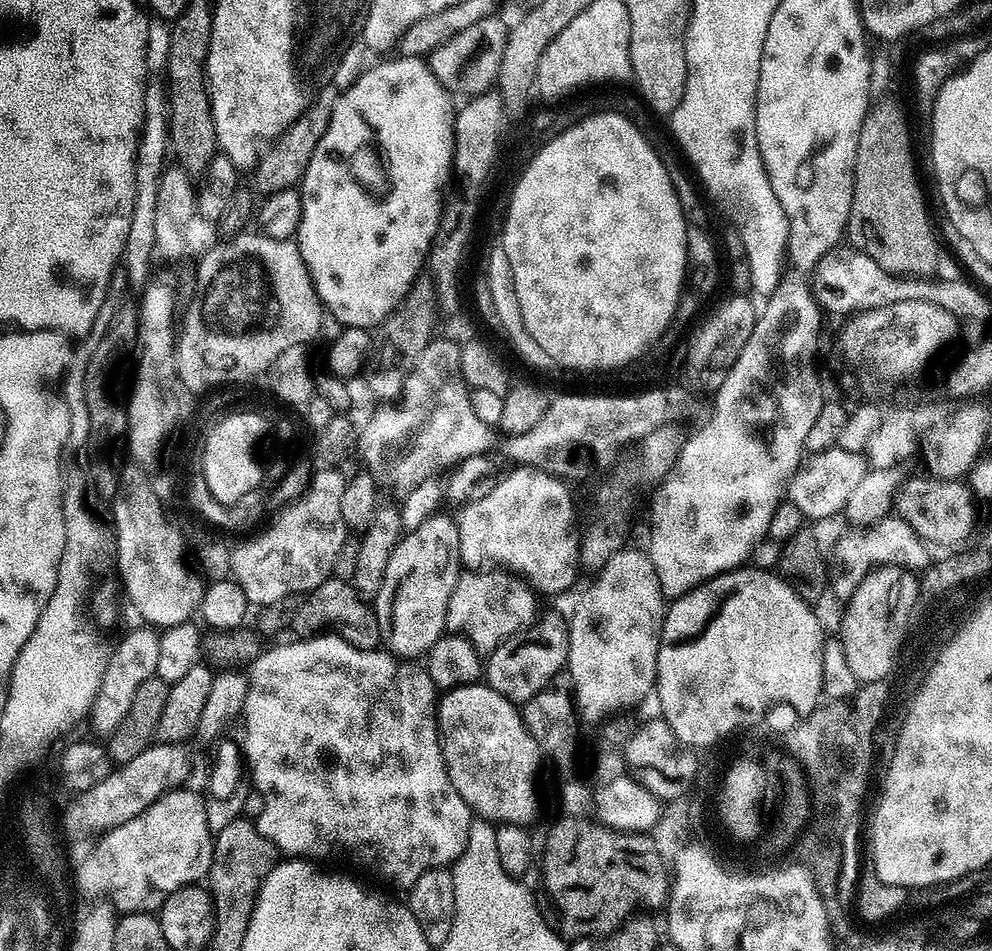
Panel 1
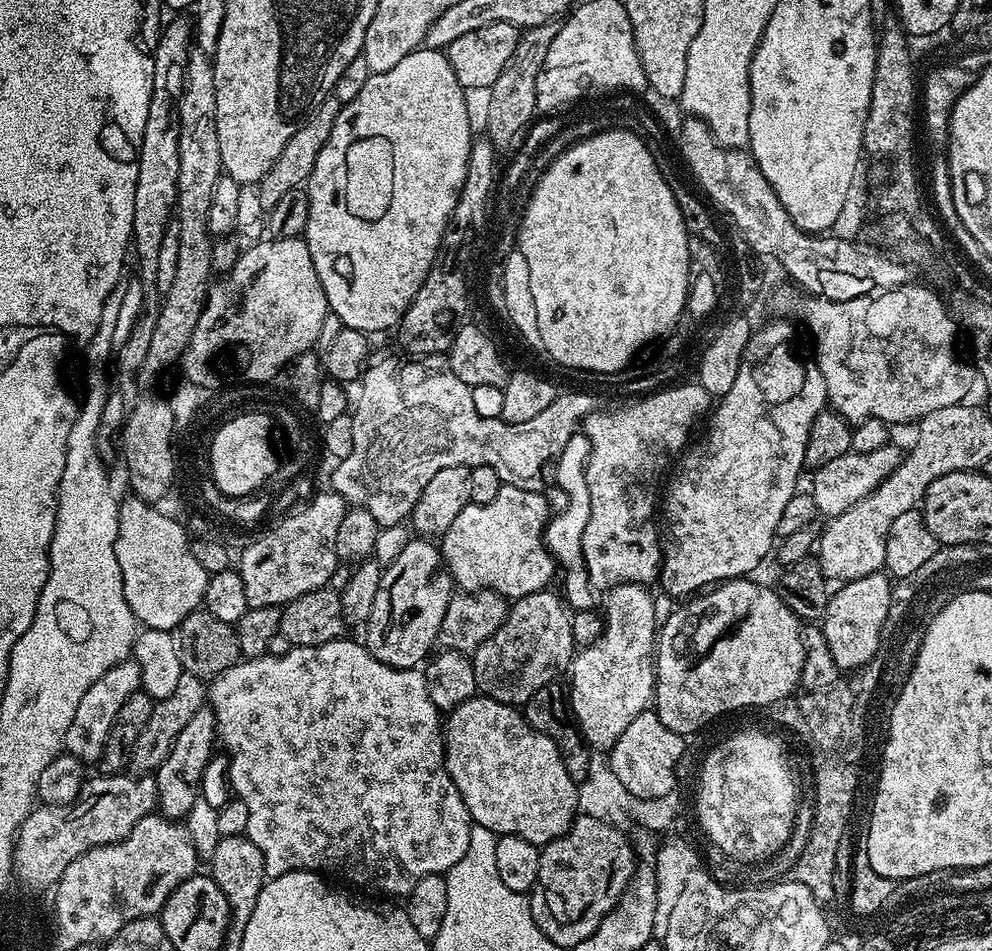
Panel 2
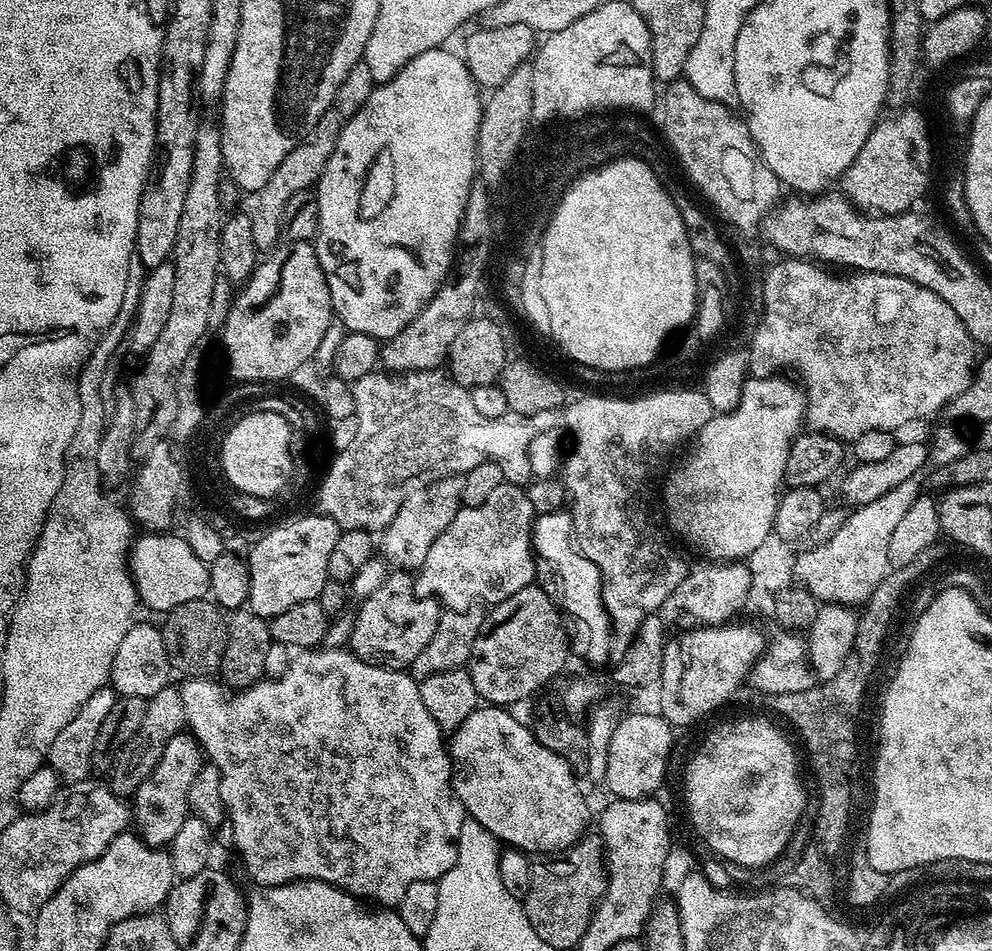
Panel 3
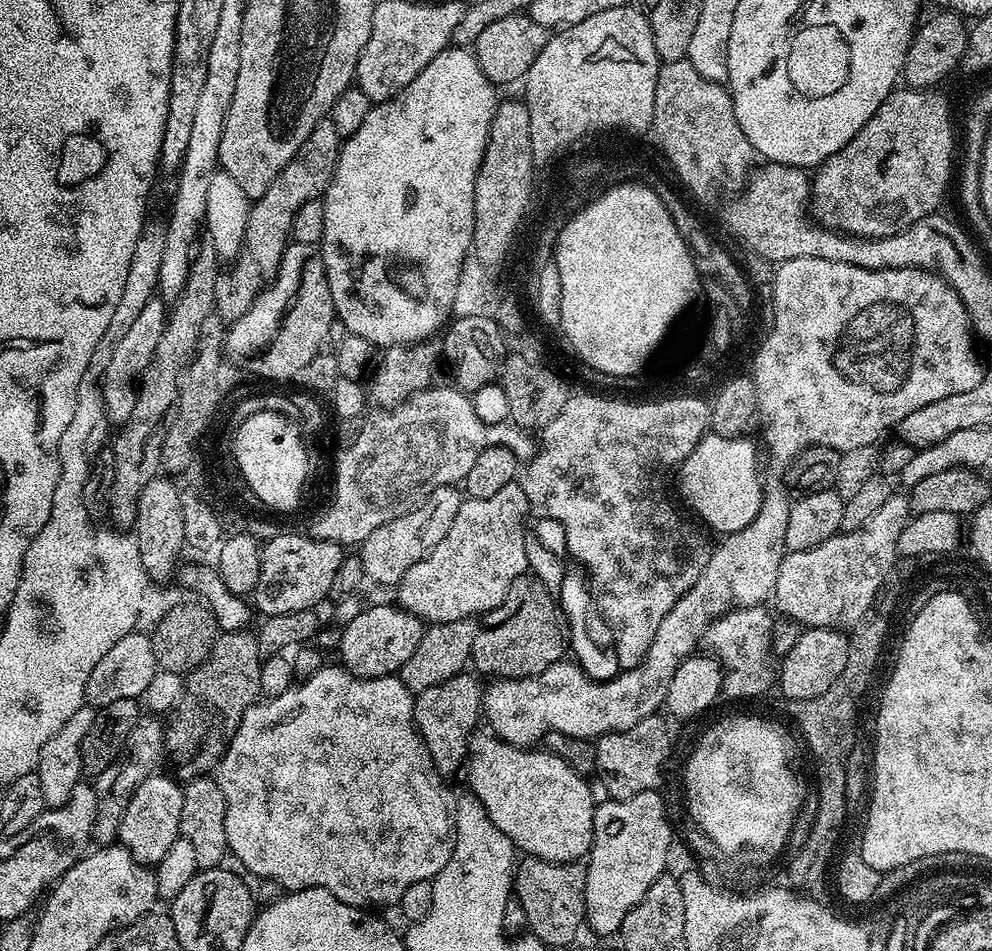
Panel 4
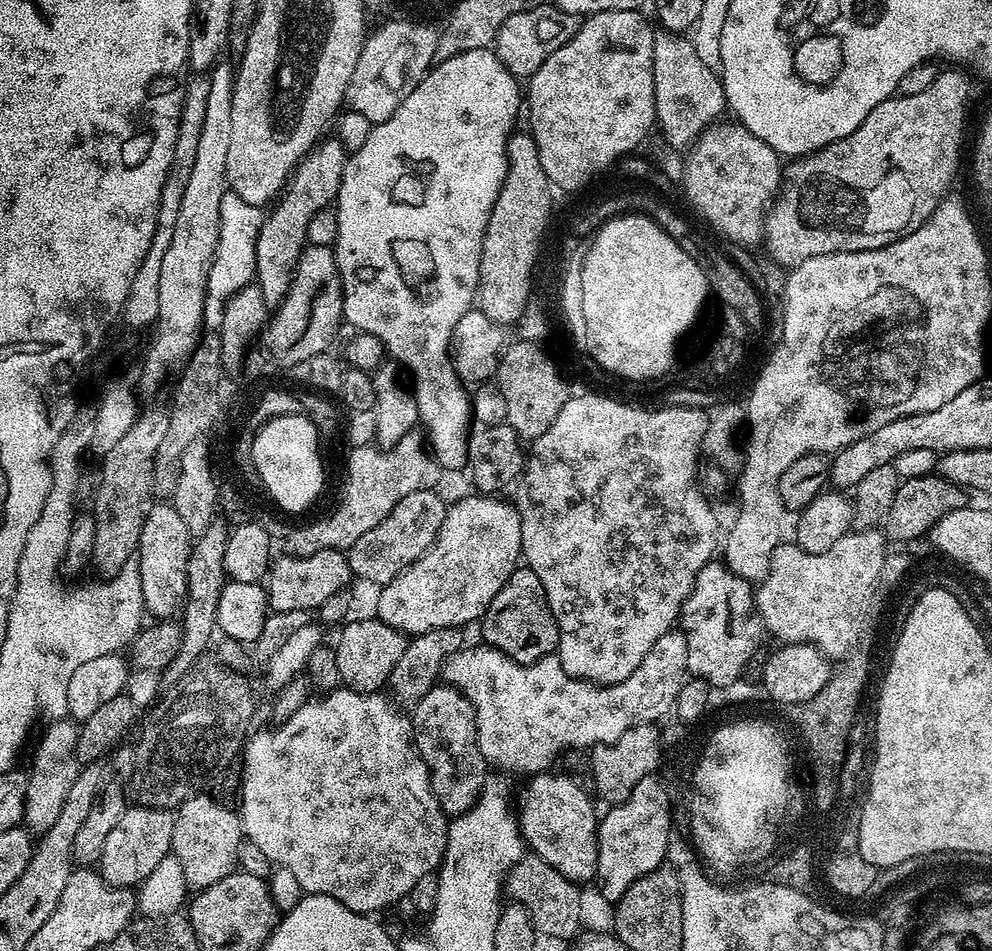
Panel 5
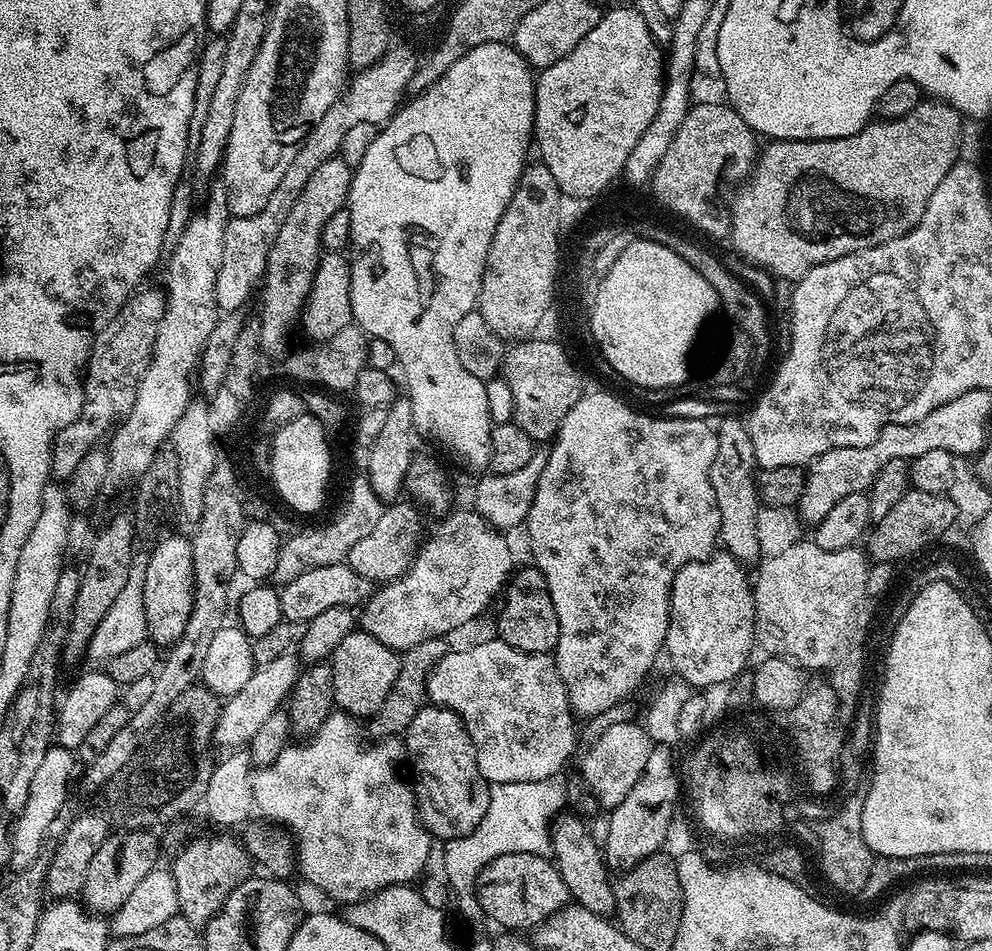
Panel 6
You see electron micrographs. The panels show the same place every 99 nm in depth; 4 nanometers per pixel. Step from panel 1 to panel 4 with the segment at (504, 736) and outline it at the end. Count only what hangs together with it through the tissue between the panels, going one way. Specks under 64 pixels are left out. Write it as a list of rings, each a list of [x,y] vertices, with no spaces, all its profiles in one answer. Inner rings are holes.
[[[491,730],[477,731],[470,744],[470,755],[466,761],[467,791],[478,797],[486,814],[490,814],[490,822],[494,822],[494,826],[498,826],[498,830],[510,838],[512,845],[524,856],[537,856],[539,860],[559,864],[583,861],[592,850],[596,809],[590,796],[588,780],[581,773],[575,772],[562,757],[536,746],[519,748],[498,738]]]

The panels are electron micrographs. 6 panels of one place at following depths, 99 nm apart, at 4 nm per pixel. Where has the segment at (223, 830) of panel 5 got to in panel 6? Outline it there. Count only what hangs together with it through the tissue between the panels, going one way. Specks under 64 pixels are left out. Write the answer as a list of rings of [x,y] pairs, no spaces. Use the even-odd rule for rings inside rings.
[[[200,836],[192,840],[176,856],[176,861],[170,864],[174,874],[174,887],[178,889],[179,915],[186,918],[197,930],[218,914],[220,907],[230,898],[230,894],[242,882],[252,875],[254,861],[247,848],[239,839],[232,836]]]

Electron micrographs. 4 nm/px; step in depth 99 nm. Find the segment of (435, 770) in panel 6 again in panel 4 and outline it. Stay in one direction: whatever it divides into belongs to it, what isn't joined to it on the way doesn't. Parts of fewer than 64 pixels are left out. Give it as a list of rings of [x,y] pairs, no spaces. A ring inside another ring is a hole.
[[[461,674],[422,690],[415,697],[414,718],[416,730],[430,750],[430,758],[435,762],[441,777],[449,778],[465,767],[470,755],[470,741],[482,720],[484,706],[484,688],[475,675]]]

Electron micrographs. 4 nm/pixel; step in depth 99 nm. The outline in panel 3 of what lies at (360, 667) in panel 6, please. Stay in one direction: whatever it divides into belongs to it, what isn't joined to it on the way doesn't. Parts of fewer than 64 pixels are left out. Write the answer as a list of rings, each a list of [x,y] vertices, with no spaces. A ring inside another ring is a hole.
[[[408,570],[389,571],[382,586],[364,598],[359,606],[360,612],[355,613],[351,652],[362,662],[397,670],[407,669],[414,658],[426,650],[426,642],[430,642],[438,630],[442,611],[440,601],[416,593],[413,573]]]

